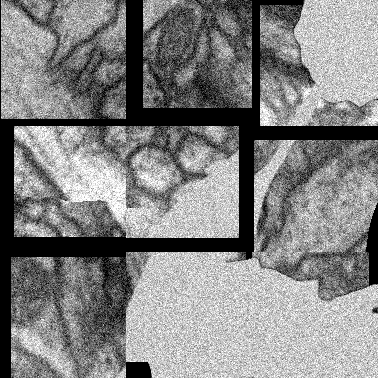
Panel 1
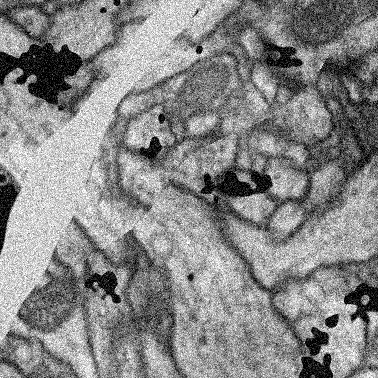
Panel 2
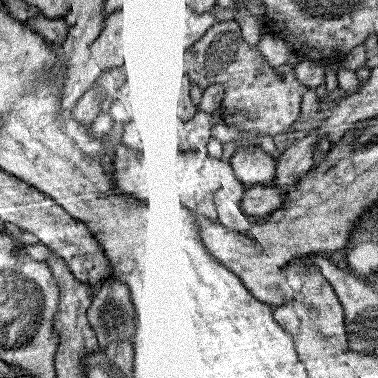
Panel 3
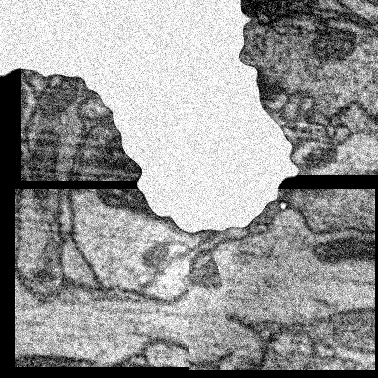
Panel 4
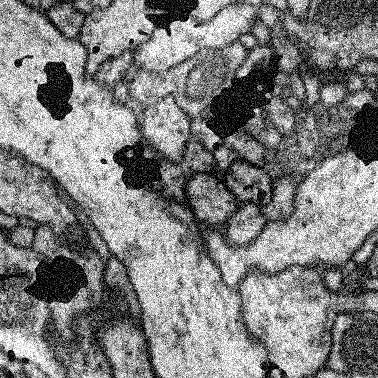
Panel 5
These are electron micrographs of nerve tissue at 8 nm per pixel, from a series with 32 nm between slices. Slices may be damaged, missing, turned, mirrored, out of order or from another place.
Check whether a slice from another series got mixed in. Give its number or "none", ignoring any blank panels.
4

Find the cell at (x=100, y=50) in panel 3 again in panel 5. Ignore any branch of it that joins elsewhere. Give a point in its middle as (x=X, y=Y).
(x=178, y=38)

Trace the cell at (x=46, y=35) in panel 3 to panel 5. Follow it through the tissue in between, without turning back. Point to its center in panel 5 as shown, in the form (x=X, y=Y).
(x=69, y=22)

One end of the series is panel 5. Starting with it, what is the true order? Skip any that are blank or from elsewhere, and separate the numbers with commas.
5, 1, 2, 3

